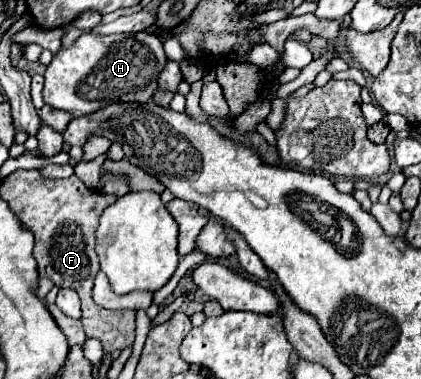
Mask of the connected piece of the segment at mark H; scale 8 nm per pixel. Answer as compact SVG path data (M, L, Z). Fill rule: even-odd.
M84 32L70 48L60 48L52 62L44 72L44 102L52 108L66 110L66 112L80 112L90 114L106 104L112 102L148 102L158 88L158 74L166 66L166 54L162 42L152 32L138 32L138 34L112 34L112 36L98 36L94 32Z

